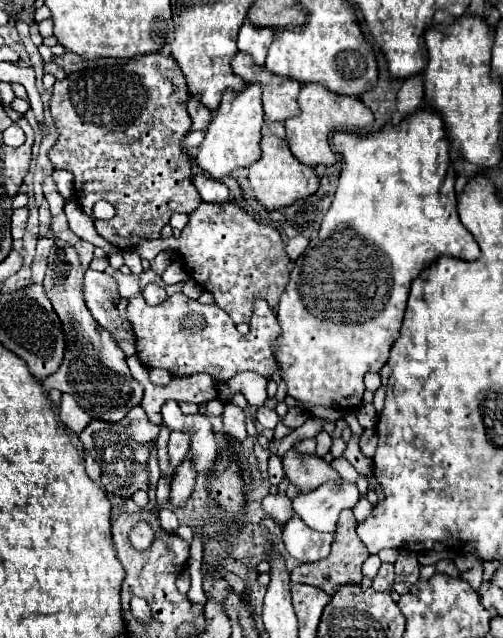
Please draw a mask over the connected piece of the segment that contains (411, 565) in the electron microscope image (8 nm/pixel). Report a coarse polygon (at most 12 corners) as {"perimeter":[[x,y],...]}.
{"perimeter":[[401,551],[395,561],[395,591],[405,595],[419,579],[413,553]]}

